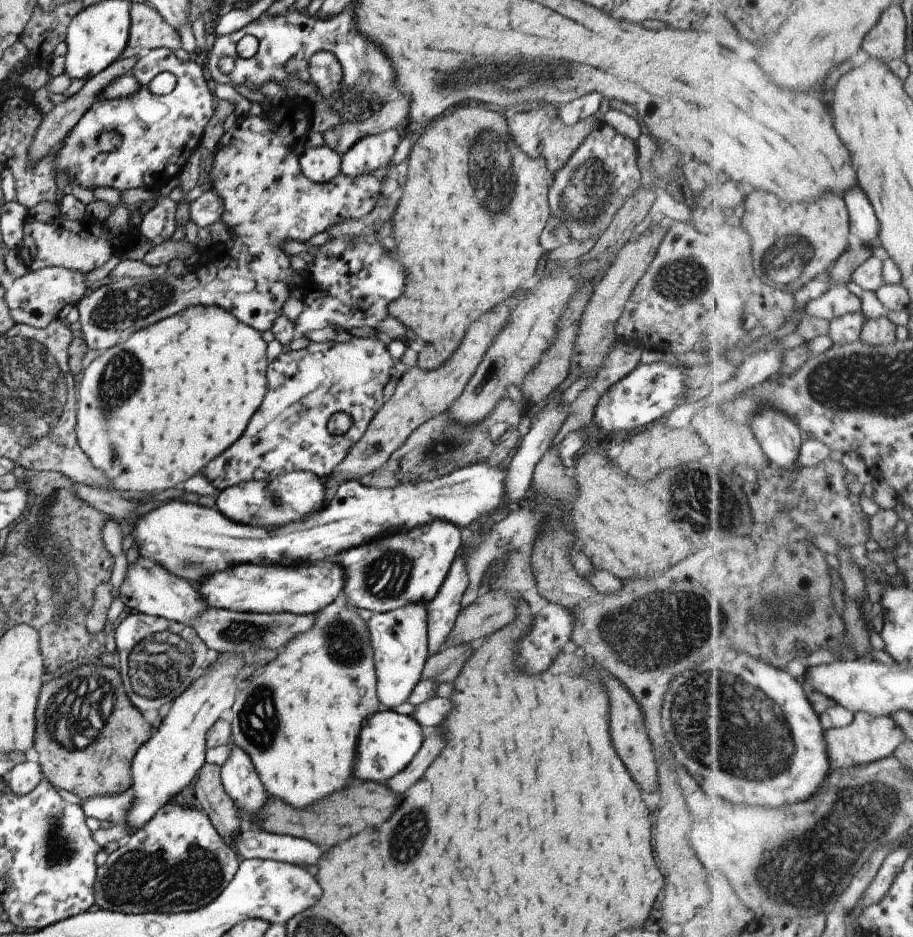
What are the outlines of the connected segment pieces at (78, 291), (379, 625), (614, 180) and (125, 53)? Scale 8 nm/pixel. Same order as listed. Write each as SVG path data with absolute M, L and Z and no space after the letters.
M44 267L14 279L12 286L6 291L5 299L16 323L43 329L51 322L64 320L70 310L77 307L88 287L86 273L64 267Z
M410 603L385 613L375 612L367 620L373 646L377 676L377 697L388 708L408 700L409 694L421 680L424 665L430 655L427 641L427 604Z
M602 122L552 176L548 193L550 214L554 218L565 220L566 230L571 233L572 240L598 240L625 200L641 186L636 156L636 142L618 134L614 128Z
M131 2L130 8L129 39L120 53L120 58L138 57L142 52L160 47L173 51L181 48L178 30L168 24L154 7L145 2Z

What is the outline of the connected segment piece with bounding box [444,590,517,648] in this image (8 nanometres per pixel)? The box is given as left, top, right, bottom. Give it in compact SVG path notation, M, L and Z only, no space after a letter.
M502 590L482 591L476 597L476 600L472 601L472 604L469 604L459 612L452 630L445 640L444 648L455 647L456 645L464 644L464 642L470 644L476 638L484 638L486 634L500 630L500 626L510 624L516 614L513 596L506 595Z

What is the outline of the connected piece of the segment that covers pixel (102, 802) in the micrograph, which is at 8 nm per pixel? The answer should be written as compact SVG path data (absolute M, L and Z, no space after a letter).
M128 789L120 794L98 795L87 799L65 796L74 799L82 807L86 817L94 817L99 821L110 820L117 825L126 821L131 811L134 793L132 789Z

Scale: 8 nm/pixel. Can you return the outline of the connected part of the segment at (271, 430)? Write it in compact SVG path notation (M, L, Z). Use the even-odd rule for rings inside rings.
M353 337L348 342L323 342L317 343L310 341L306 348L297 350L282 352L276 359L269 362L267 368L267 391L260 405L260 408L256 410L254 416L250 419L250 422L246 425L242 436L232 445L229 446L222 454L213 458L206 466L201 470L201 473L208 478L210 484L219 491L223 491L225 488L240 484L241 482L248 481L267 481L276 478L277 476L291 473L294 471L310 471L316 476L319 476L322 480L326 480L333 474L333 471L341 464L344 457L349 453L349 450L355 445L364 433L366 432L367 426L370 424L374 415L382 408L384 402L384 395L382 394L384 386L390 382L390 379L396 375L394 367L394 358L389 353L388 345L386 342L378 338L361 338ZM335 412L348 412L353 420L352 427L342 436L334 436L326 429L326 423L332 414Z

